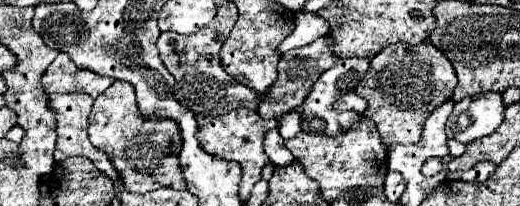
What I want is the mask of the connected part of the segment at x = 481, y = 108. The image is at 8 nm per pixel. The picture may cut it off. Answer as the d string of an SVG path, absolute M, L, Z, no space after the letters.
M486 92L476 96L466 96L454 104L454 110L446 123L448 137L462 144L476 138L492 134L504 118L502 94Z

